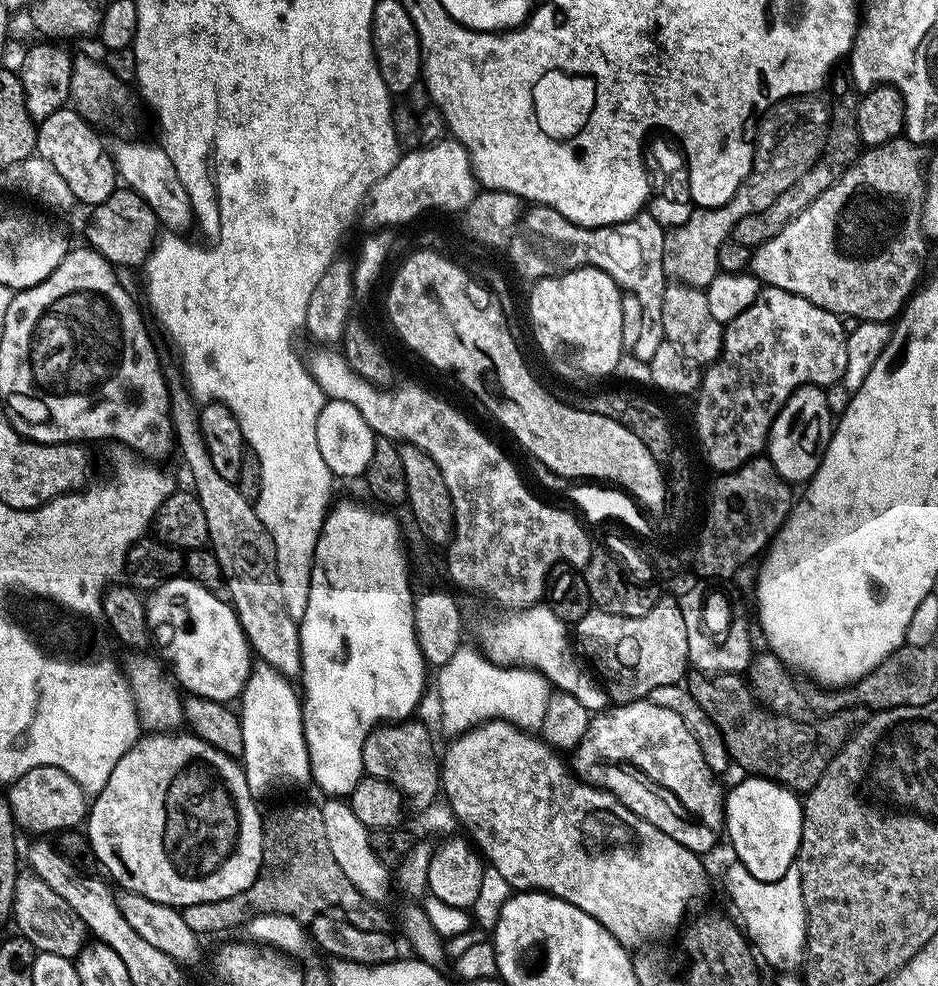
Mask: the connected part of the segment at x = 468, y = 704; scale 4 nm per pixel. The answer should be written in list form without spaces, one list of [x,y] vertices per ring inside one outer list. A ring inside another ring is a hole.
[[[462,646],[450,658],[450,662],[439,665],[436,676],[436,692],[440,695],[440,712],[448,719],[448,724],[456,730],[468,730],[481,722],[503,721],[514,722],[517,728],[536,730],[543,725],[546,714],[546,702],[549,698],[550,685],[548,679],[535,670],[518,668],[501,668],[500,665],[485,660],[475,647]],[[520,687],[536,688],[536,692],[520,693]]]

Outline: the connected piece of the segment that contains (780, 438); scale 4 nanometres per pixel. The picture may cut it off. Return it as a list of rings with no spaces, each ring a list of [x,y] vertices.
[[[803,384],[800,388],[795,388],[780,407],[780,413],[768,434],[767,459],[771,460],[778,474],[791,485],[803,485],[811,480],[832,437],[834,412],[832,416],[832,408],[828,405],[828,396],[824,392],[827,391],[818,384]]]

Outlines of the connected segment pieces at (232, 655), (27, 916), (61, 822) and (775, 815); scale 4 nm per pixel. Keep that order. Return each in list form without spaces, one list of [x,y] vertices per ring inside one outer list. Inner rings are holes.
[[[187,578],[159,584],[149,596],[152,597],[146,600],[146,628],[160,647],[159,655],[166,661],[175,683],[193,696],[235,701],[243,692],[250,671],[250,645],[236,619],[235,607],[228,602],[223,604],[217,593]]]
[[[31,870],[17,871],[12,899],[12,920],[14,925],[16,924],[15,931],[25,936],[36,947],[37,952],[69,958],[81,955],[81,929],[78,927],[78,922],[70,922],[71,916],[73,915],[68,903],[58,898],[58,894],[54,894],[54,890],[50,890],[50,886],[46,886],[46,882],[42,882],[38,874]]]
[[[38,766],[26,774],[15,777],[6,790],[8,806],[12,817],[21,829],[32,834],[59,834],[65,830],[72,830],[76,824],[86,816],[86,793],[80,789],[78,782],[66,774],[66,770],[58,770],[54,766]]]
[[[755,774],[749,775],[749,780],[744,780],[736,789],[729,791],[726,796],[726,840],[732,843],[732,848],[736,851],[735,859],[746,866],[746,870],[750,874],[754,874],[754,878],[758,878],[762,882],[769,884],[774,880],[781,880],[783,876],[788,872],[788,869],[793,867],[797,863],[798,853],[800,851],[800,841],[804,835],[804,810],[802,807],[802,800],[797,793],[793,792],[790,788],[783,788],[780,784],[776,784],[774,781],[769,780],[762,776]]]

